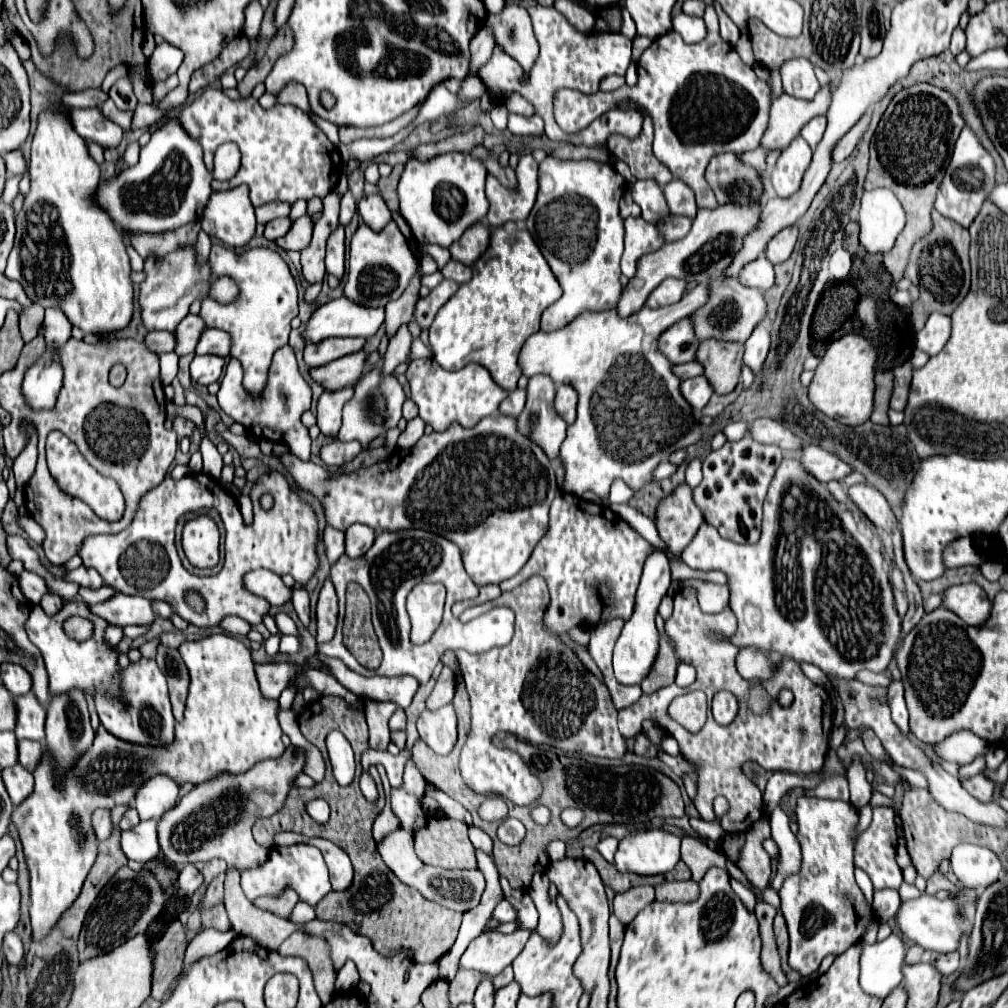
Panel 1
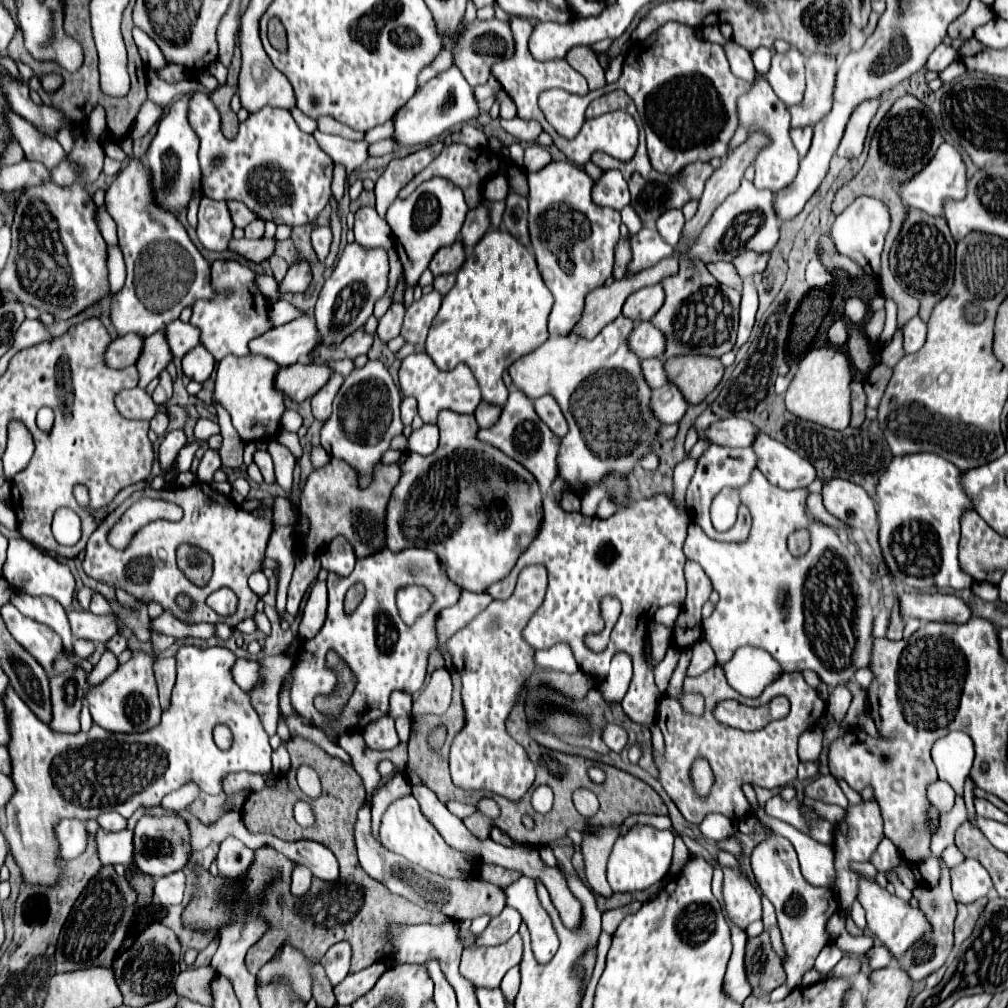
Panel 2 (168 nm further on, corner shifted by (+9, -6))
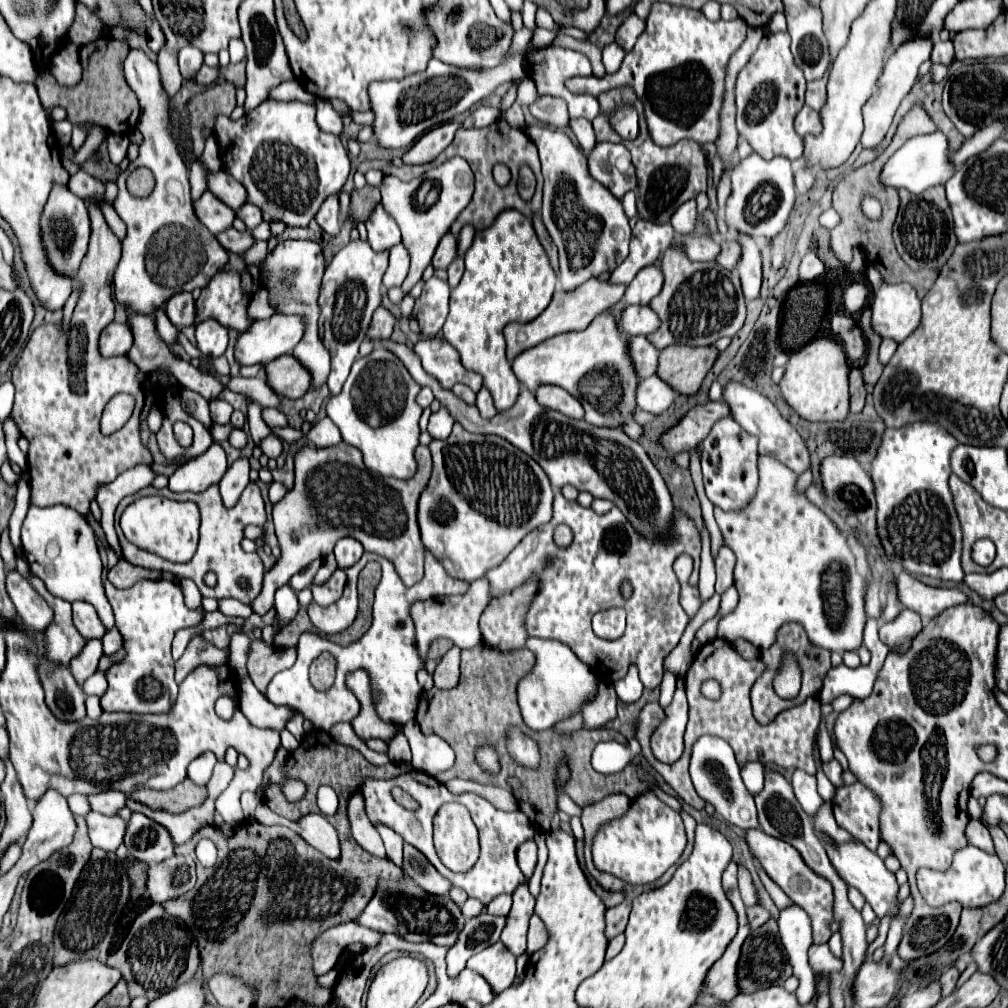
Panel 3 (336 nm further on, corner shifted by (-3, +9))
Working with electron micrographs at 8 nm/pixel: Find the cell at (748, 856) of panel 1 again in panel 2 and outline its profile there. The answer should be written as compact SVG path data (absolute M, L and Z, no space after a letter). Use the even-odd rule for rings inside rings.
M724 867L724 903L730 919L740 929L746 929L752 921L762 919L760 895L740 869Z

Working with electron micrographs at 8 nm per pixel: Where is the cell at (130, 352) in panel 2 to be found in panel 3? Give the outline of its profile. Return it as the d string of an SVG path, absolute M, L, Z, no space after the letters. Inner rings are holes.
M118 322L108 324L98 340L98 348L104 358L124 356L130 346L132 346L132 332L128 330L128 324L118 324Z

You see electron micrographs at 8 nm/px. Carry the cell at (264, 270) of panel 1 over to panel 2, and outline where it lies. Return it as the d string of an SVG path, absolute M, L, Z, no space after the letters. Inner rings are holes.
M214 261L212 285L218 291L218 297L214 301L196 301L192 305L190 323L202 331L202 345L212 353L216 361L222 361L222 357L226 355L248 355L248 343L274 327L268 315L270 303L258 289L256 277L258 273L254 269L238 261Z

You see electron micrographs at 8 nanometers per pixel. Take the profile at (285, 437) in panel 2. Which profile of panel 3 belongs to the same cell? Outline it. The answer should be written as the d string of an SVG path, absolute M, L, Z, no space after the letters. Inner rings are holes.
M264 408L262 410L262 420L270 426L270 428L284 428L288 422L286 422L286 416L282 412L278 412L276 408Z

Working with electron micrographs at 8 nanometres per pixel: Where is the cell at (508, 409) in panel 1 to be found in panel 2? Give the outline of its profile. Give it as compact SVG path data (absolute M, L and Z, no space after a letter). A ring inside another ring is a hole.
M482 401L480 407L476 409L474 417L476 417L478 425L484 429L484 427L492 427L500 419L500 413L502 413L502 407L496 407L496 405L490 405L490 403Z

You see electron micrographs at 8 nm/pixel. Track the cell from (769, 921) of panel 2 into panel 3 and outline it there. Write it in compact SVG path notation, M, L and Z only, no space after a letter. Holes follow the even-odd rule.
M790 906L780 912L778 926L782 944L794 968L794 976L800 980L796 998L800 1004L808 1004L814 996L814 984L816 984L814 972L808 964L808 948L812 946L812 928L808 914L798 906Z

